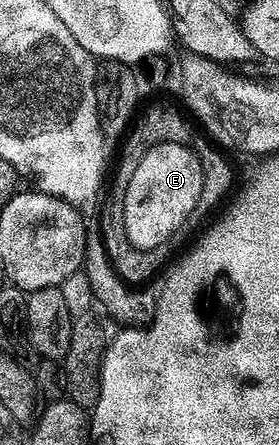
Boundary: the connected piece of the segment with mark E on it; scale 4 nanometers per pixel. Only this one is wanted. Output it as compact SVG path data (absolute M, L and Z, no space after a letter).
M165 142L152 148L136 164L124 196L124 232L137 250L158 250L179 229L185 227L202 191L202 162L189 145Z

